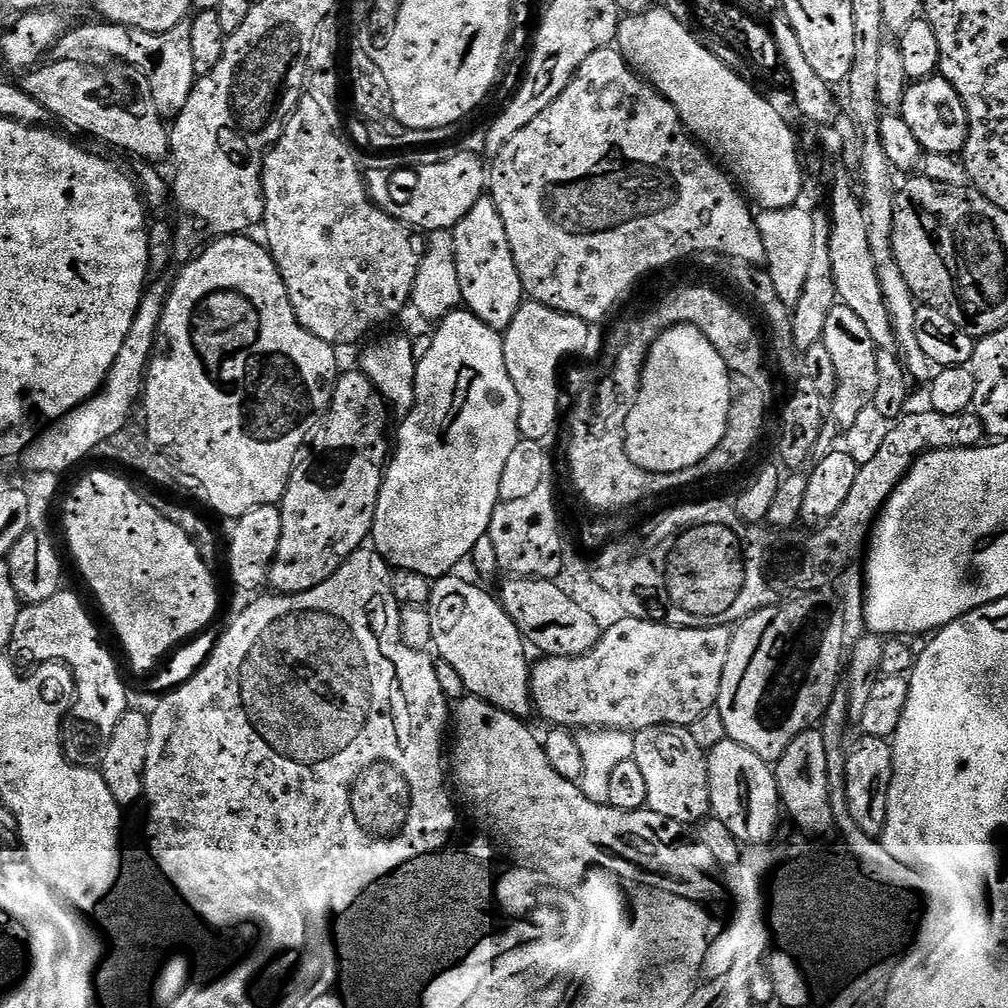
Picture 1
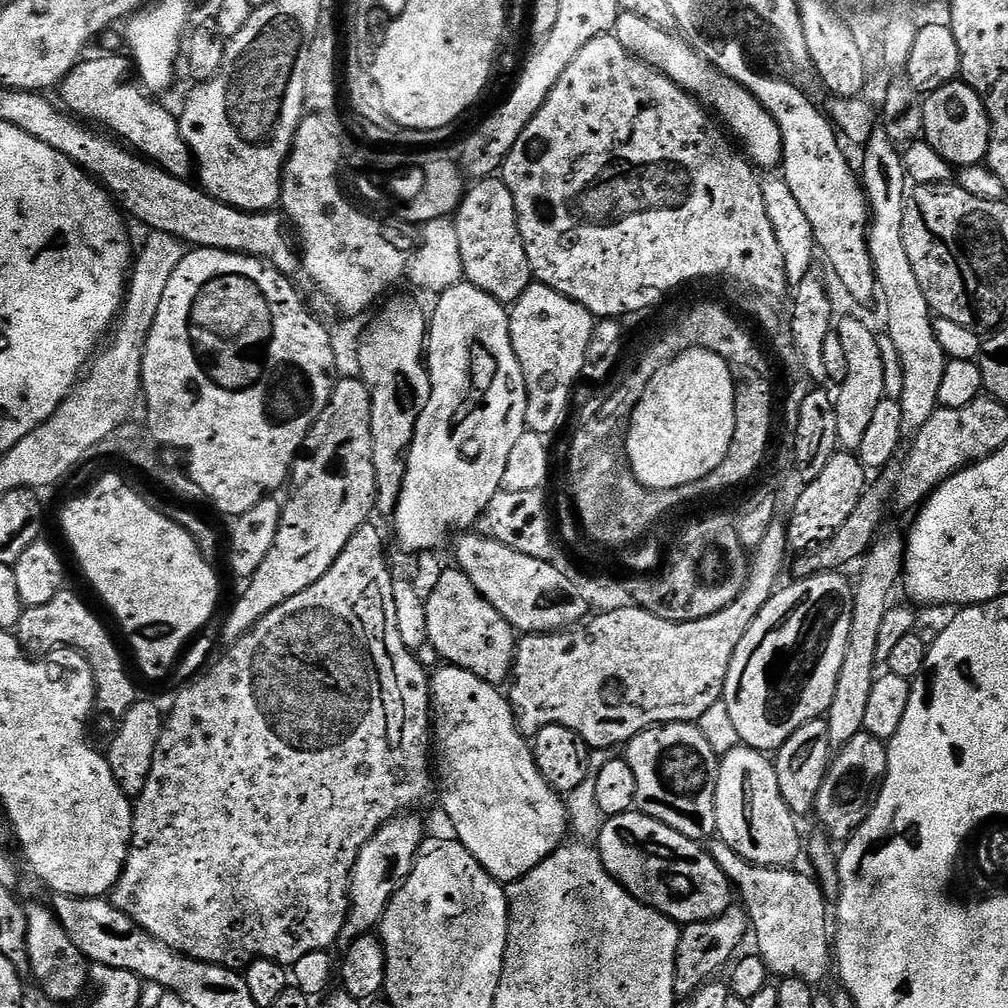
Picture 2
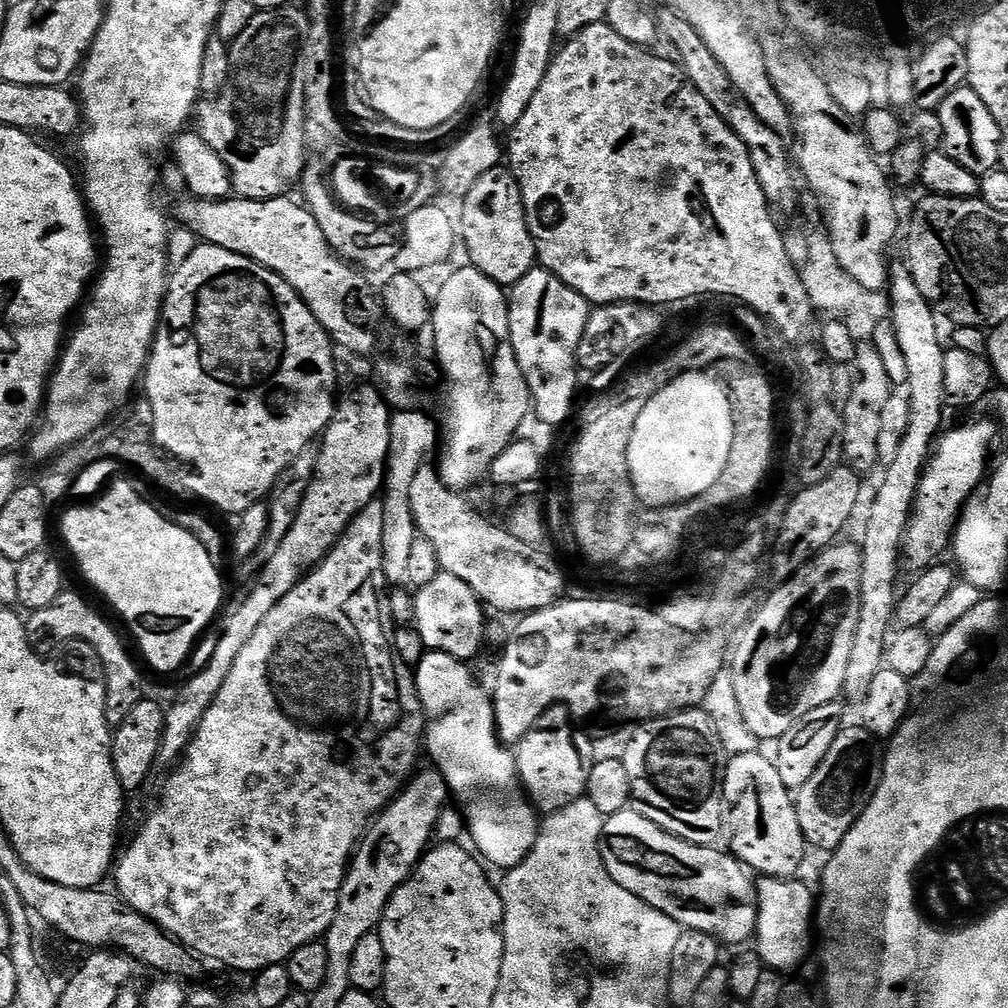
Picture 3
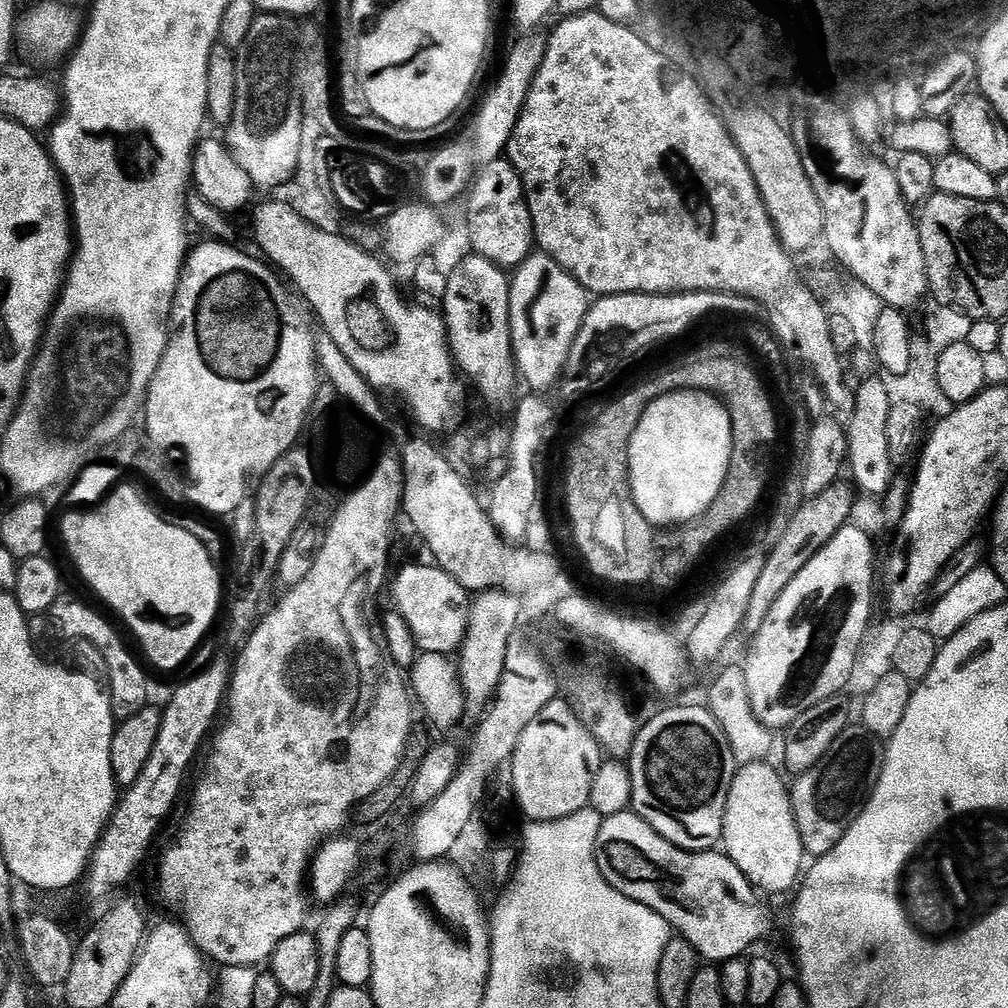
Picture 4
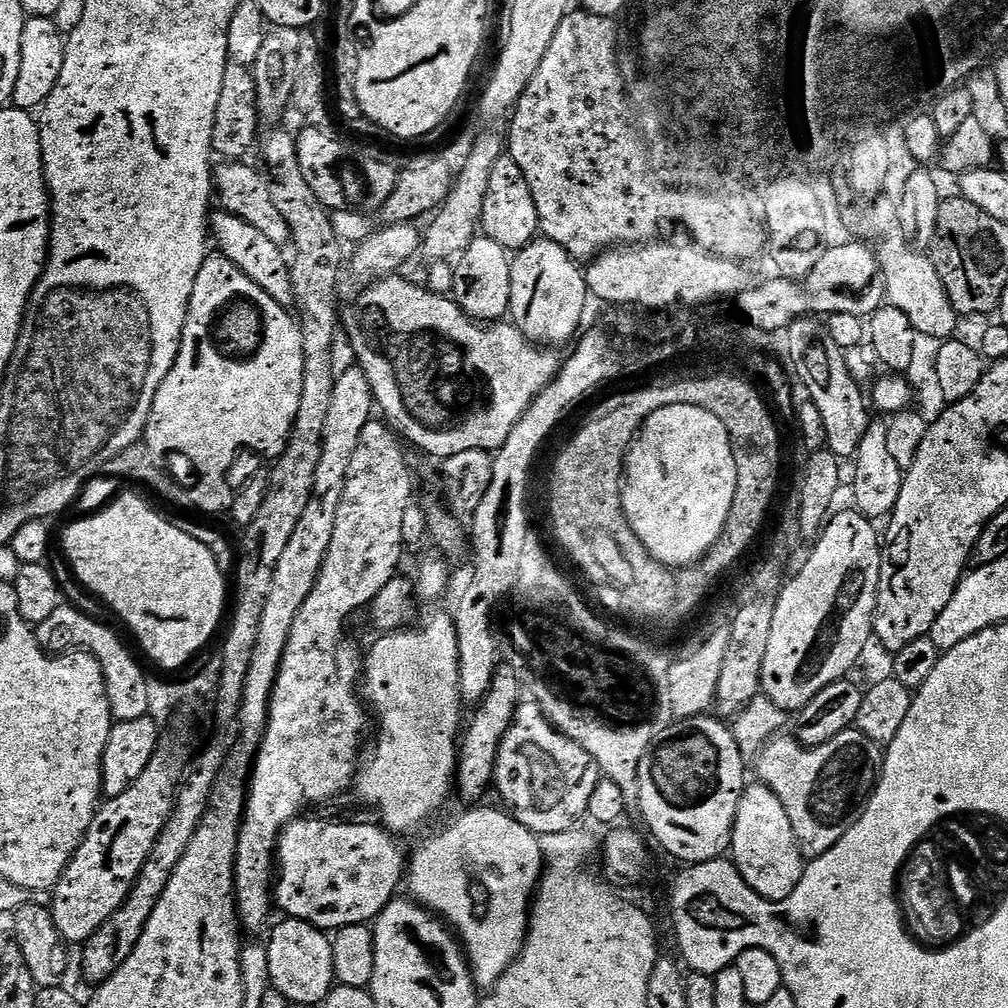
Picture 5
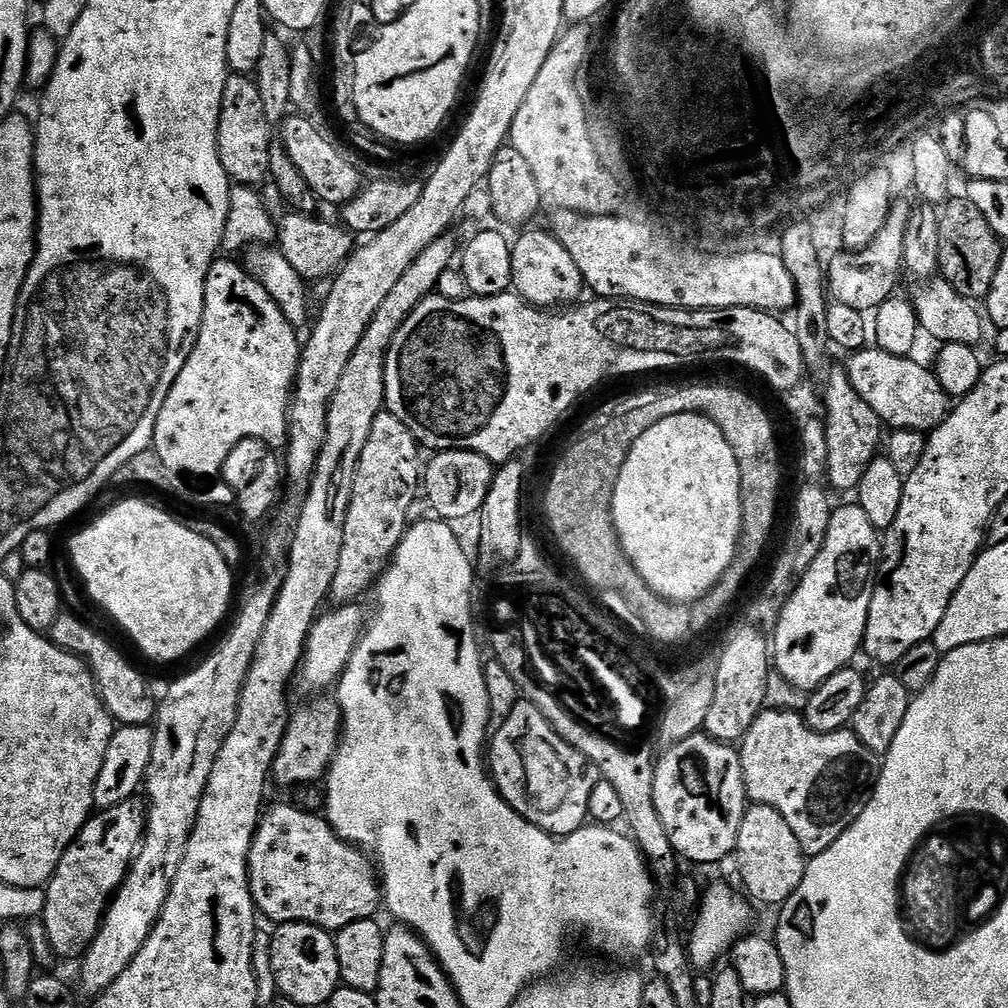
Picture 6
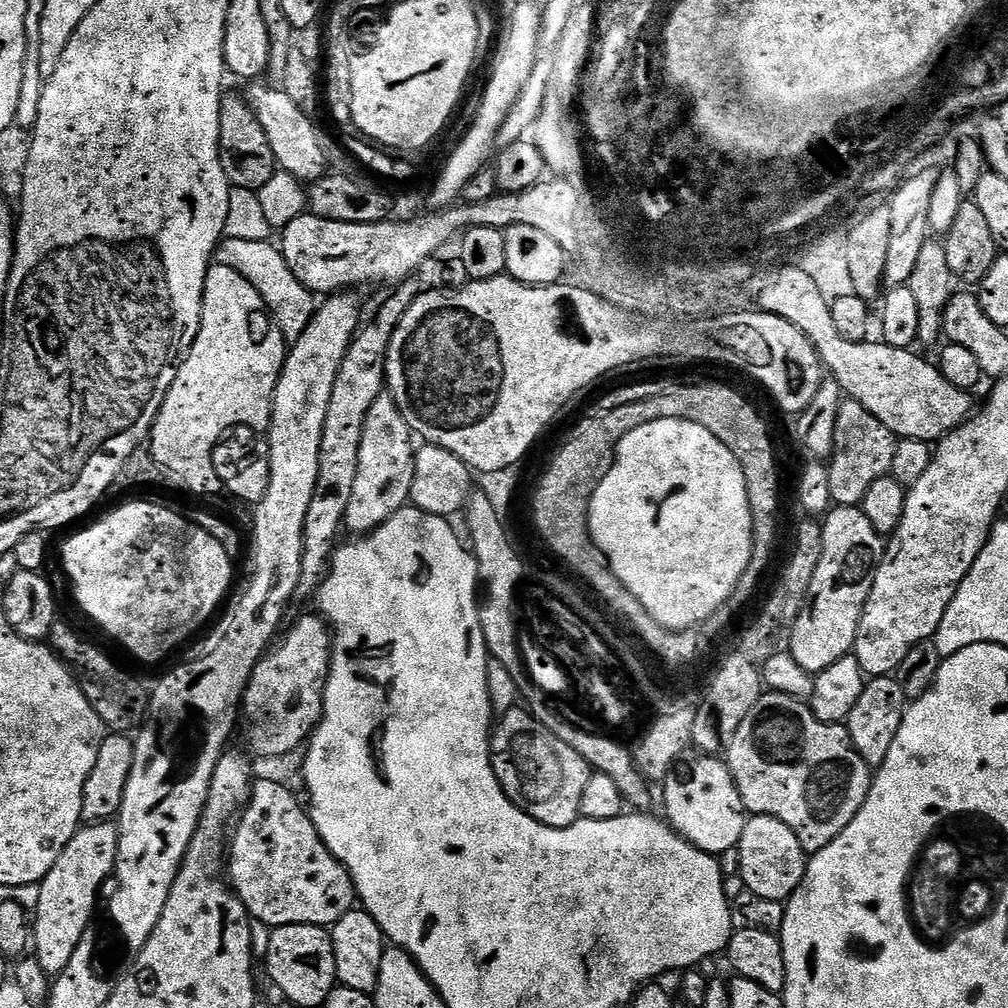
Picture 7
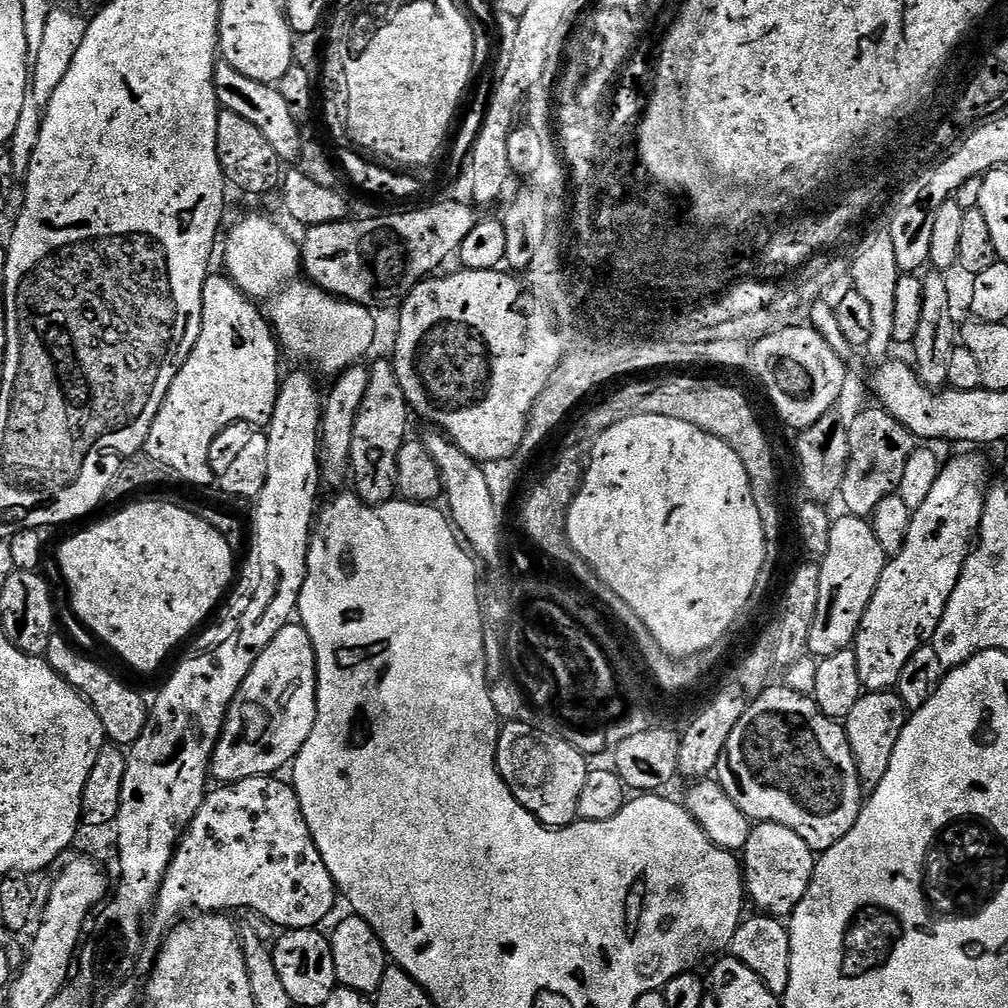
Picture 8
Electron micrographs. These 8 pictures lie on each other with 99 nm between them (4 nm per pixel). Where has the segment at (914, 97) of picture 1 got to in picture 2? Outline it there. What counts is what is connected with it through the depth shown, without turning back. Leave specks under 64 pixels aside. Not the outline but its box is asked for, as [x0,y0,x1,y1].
[922,82,992,169]

